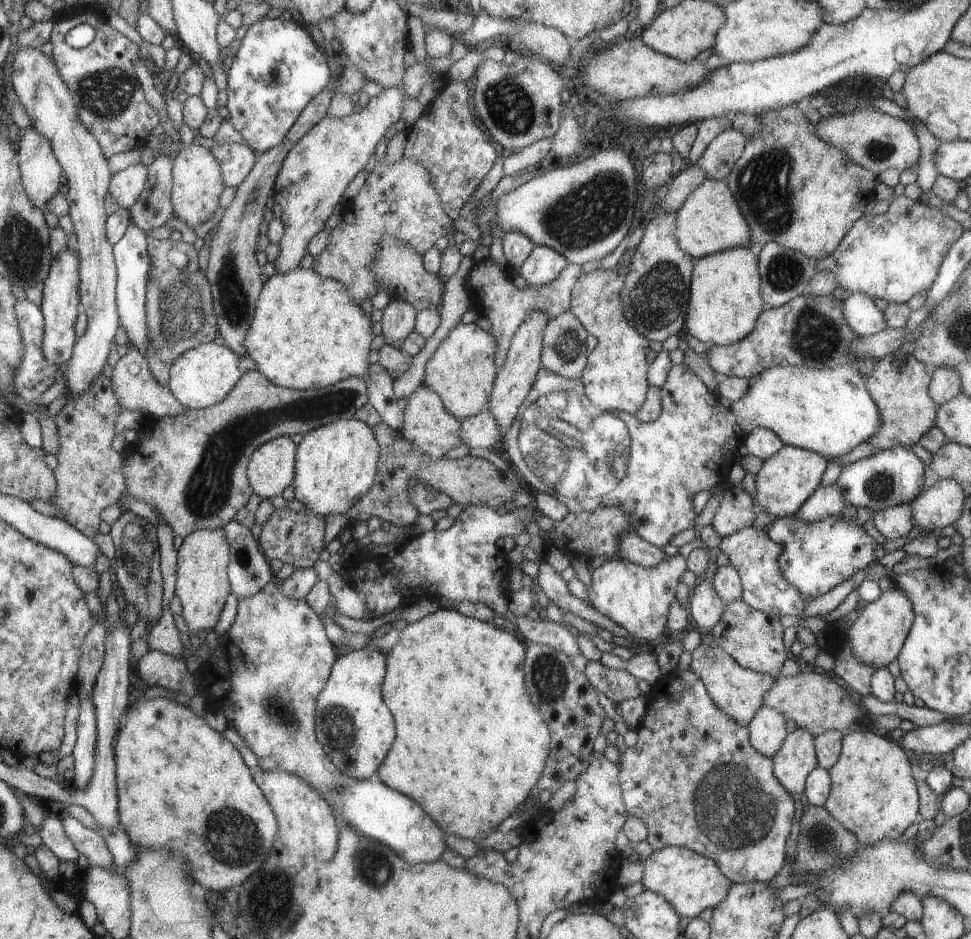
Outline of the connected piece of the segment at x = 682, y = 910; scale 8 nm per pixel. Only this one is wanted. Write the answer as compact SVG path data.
M663 847L653 851L643 863L641 883L645 891L662 894L676 913L697 917L705 908L719 905L731 889L730 880L725 877L710 858L683 847Z

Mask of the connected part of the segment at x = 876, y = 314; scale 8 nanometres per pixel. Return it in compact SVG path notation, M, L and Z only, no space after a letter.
M857 291L843 302L844 319L858 336L874 335L886 328L882 311L868 294Z

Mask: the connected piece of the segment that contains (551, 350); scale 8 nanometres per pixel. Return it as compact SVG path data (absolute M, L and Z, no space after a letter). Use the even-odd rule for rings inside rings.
M570 310L550 318L542 338L541 368L568 379L581 378L589 357L585 349L587 334Z

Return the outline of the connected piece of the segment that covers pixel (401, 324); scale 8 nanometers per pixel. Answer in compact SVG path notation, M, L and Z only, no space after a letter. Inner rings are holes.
M391 298L383 309L380 319L381 332L387 342L404 339L414 330L416 310L407 301Z

